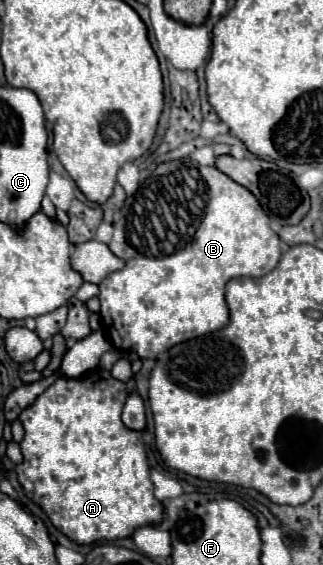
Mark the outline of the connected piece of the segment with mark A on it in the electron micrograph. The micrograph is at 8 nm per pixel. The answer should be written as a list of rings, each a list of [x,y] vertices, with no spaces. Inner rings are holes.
[[[96,368],[74,380],[60,376],[18,416],[26,432],[20,444],[24,460],[16,466],[18,482],[22,484],[26,496],[48,514],[54,528],[76,544],[126,538],[134,532],[134,528],[162,522],[164,508],[152,494],[154,486],[148,474],[142,432],[130,432],[120,420],[124,402],[124,382],[116,380],[108,370]]]

